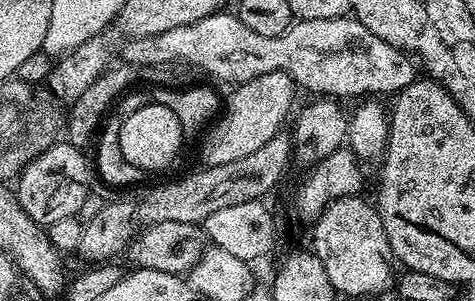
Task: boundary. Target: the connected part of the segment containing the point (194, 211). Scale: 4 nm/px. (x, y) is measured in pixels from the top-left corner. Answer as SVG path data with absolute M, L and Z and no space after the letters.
M278 135L271 139L255 155L247 159L235 159L235 163L223 163L223 167L197 167L186 177L177 177L166 185L149 189L135 205L135 217L142 226L155 223L191 223L201 225L207 215L223 207L235 207L235 203L260 201L281 181L285 168L291 165L291 141L288 136Z

